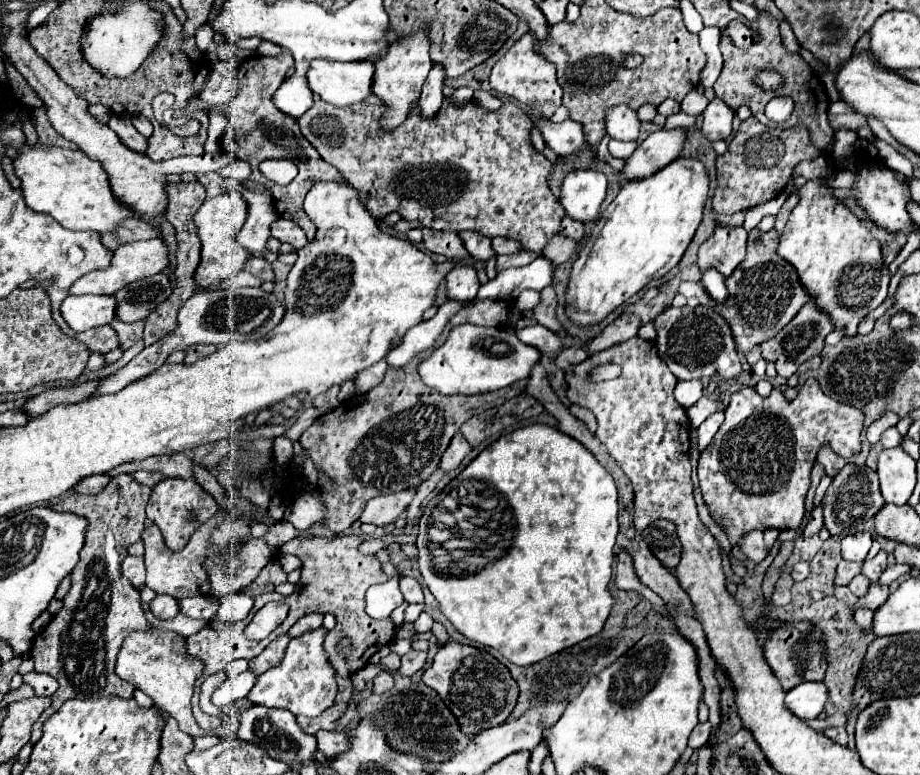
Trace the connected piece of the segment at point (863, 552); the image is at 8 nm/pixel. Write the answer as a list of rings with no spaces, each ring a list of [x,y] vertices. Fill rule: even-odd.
[[[861,531],[861,533],[853,533],[847,535],[841,541],[841,553],[845,561],[865,561],[869,549],[871,549],[871,533],[869,531]]]

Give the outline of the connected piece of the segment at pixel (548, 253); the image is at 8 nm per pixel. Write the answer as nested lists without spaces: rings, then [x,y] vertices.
[[[555,233],[555,237],[551,237],[551,241],[545,245],[545,249],[541,251],[541,255],[545,259],[549,259],[551,263],[559,265],[567,259],[571,259],[575,255],[575,249],[577,249],[577,243],[561,233]]]

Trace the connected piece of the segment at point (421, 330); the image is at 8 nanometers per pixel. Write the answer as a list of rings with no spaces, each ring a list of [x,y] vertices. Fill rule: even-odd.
[[[445,303],[439,307],[437,315],[429,321],[423,321],[419,325],[415,325],[413,329],[409,329],[405,333],[405,339],[403,343],[393,349],[389,355],[387,355],[387,363],[393,365],[393,367],[403,367],[413,355],[417,355],[419,351],[425,351],[429,347],[433,347],[435,339],[439,337],[439,333],[443,331],[447,319],[451,315],[455,315],[461,307],[465,307],[467,303]]]

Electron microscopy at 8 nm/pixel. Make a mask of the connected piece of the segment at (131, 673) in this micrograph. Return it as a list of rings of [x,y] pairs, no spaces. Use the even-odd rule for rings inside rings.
[[[151,627],[147,631],[133,631],[121,645],[121,651],[117,655],[115,673],[119,679],[135,685],[145,695],[153,699],[153,703],[171,715],[179,729],[185,731],[191,737],[205,735],[207,731],[201,729],[191,717],[191,697],[193,697],[193,683],[197,675],[201,673],[201,663],[197,659],[189,659],[185,651],[185,637],[173,631],[165,631],[159,627]]]

